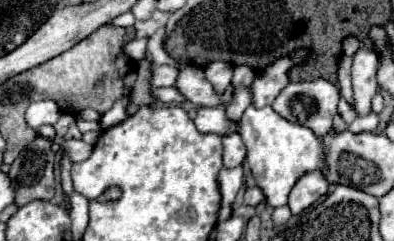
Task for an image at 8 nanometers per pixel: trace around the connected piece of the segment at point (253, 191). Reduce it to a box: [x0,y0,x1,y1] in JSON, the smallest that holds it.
[243,186,265,206]

